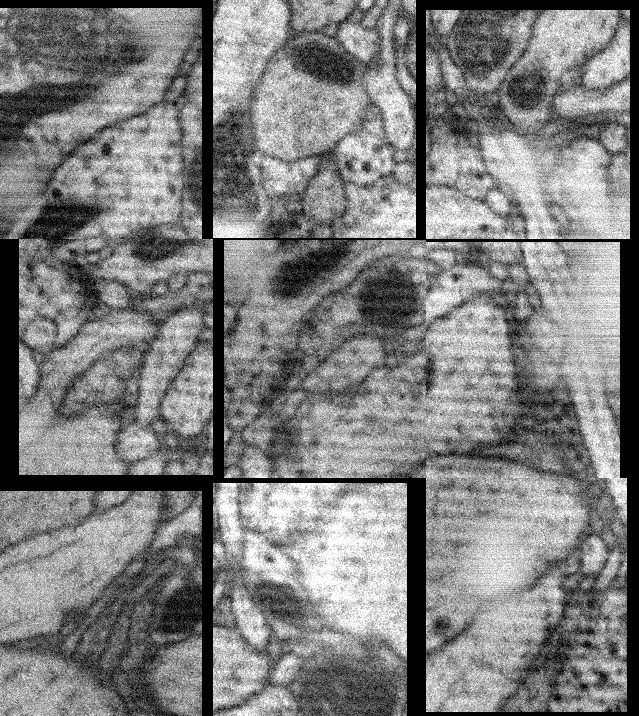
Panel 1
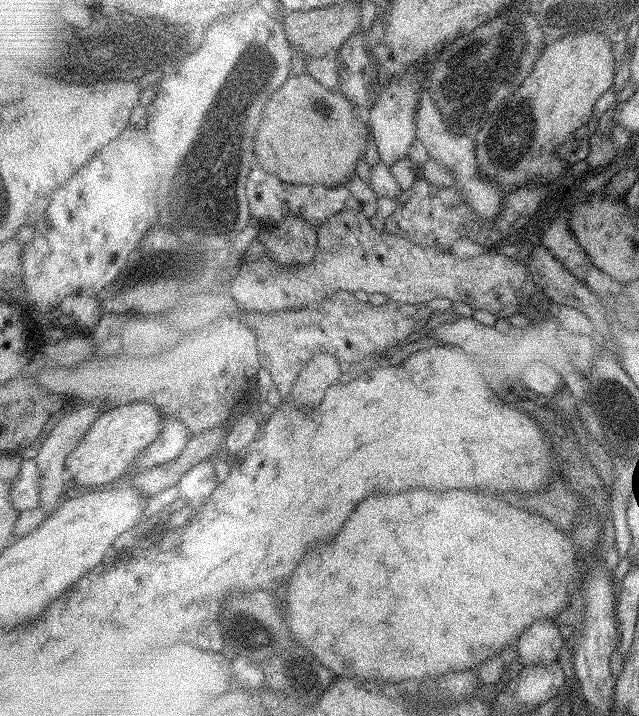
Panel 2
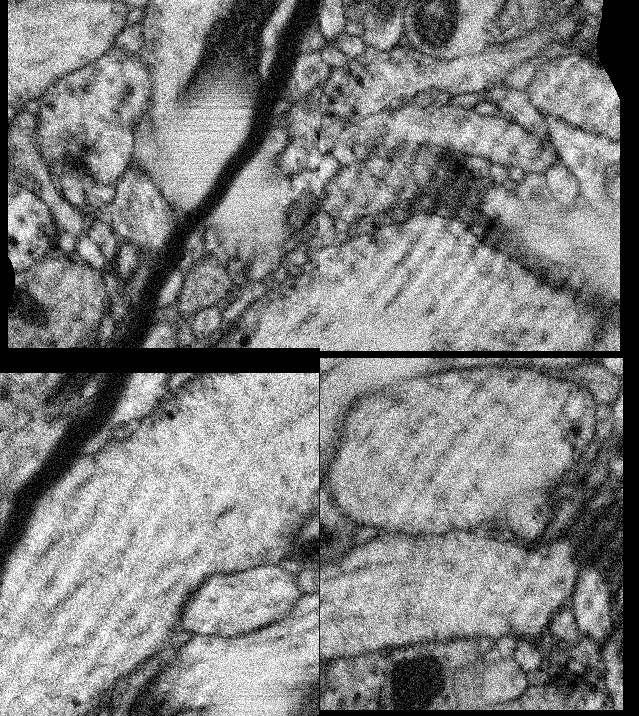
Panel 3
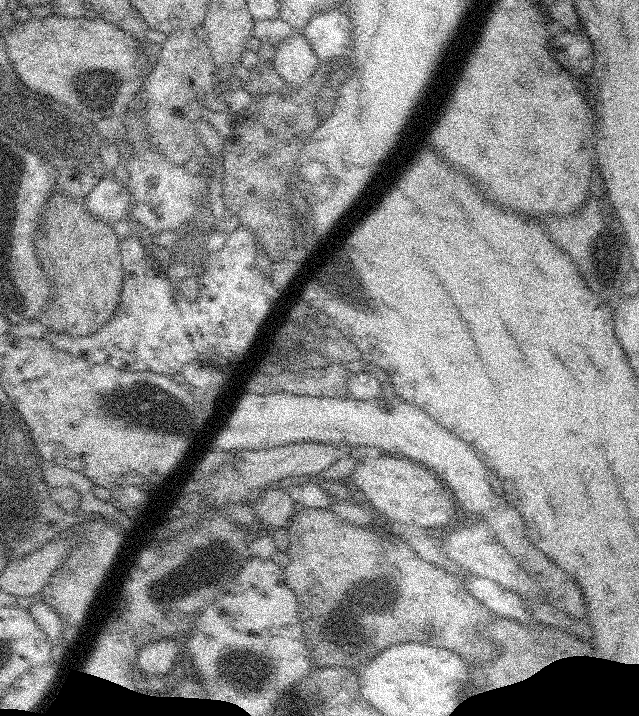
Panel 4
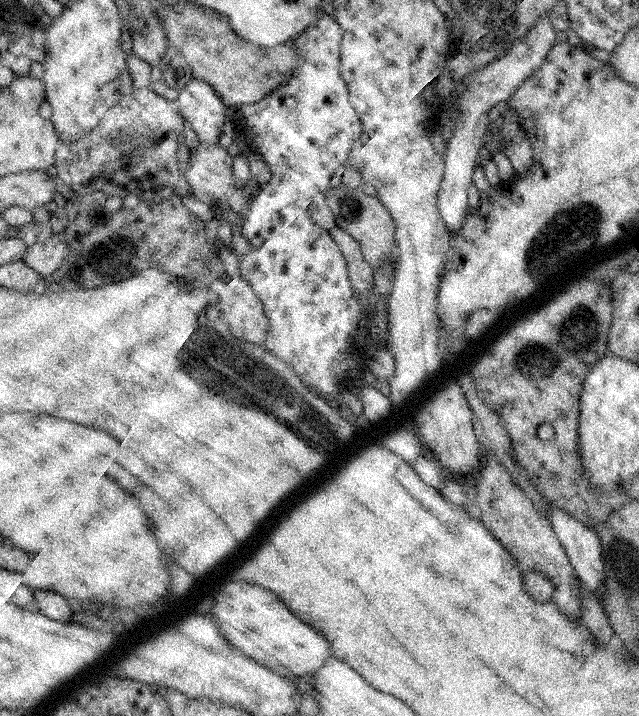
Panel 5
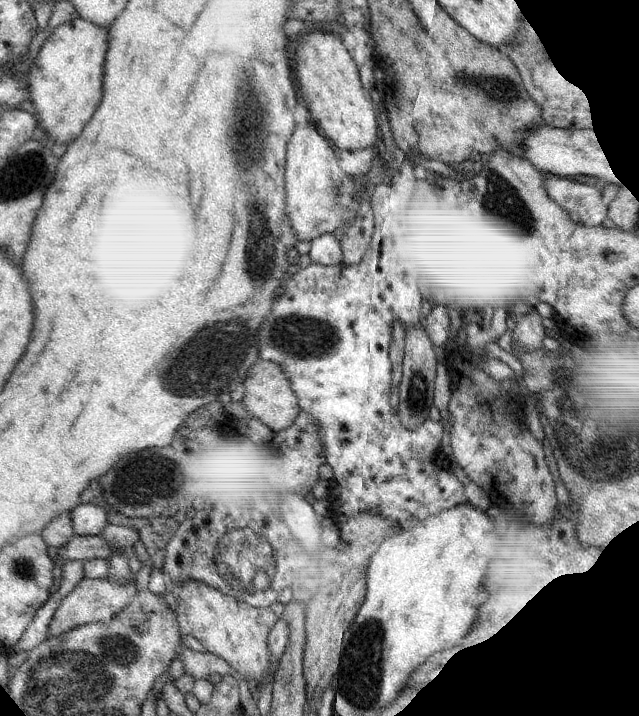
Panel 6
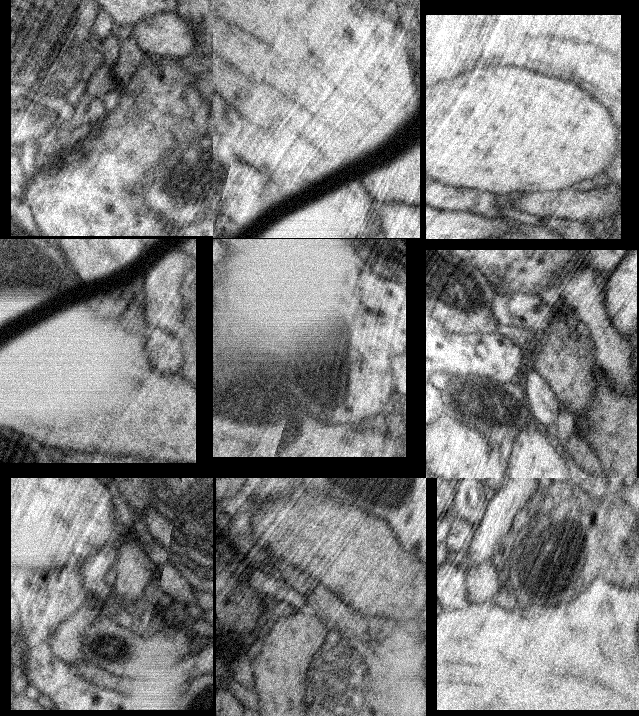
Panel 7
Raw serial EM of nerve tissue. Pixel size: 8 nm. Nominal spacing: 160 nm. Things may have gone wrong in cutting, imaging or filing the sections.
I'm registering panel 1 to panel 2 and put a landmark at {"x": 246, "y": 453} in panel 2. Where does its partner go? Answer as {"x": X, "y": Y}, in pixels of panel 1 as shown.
{"x": 287, "y": 421}

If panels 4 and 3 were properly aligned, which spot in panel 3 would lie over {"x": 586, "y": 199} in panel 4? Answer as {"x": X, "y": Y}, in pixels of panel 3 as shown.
{"x": 383, "y": 517}

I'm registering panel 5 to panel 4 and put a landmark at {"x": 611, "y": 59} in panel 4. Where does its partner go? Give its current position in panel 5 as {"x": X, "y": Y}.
{"x": 39, "y": 629}

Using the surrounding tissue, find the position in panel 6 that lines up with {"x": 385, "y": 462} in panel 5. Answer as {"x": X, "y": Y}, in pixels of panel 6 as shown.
{"x": 279, "y": 126}

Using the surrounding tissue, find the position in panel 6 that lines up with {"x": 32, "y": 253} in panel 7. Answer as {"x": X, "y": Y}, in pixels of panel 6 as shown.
{"x": 279, "y": 132}

